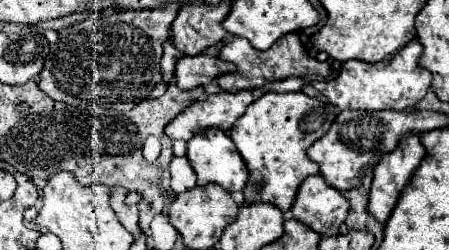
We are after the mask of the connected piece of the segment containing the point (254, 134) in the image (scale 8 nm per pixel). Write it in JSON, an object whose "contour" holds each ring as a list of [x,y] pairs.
{"contour":[[[266,92],[254,100],[244,116],[230,130],[238,152],[242,154],[250,178],[244,188],[246,202],[270,202],[286,212],[304,178],[318,174],[318,164],[308,158],[308,148],[328,132],[336,120],[336,106],[306,96],[304,92]]]}

